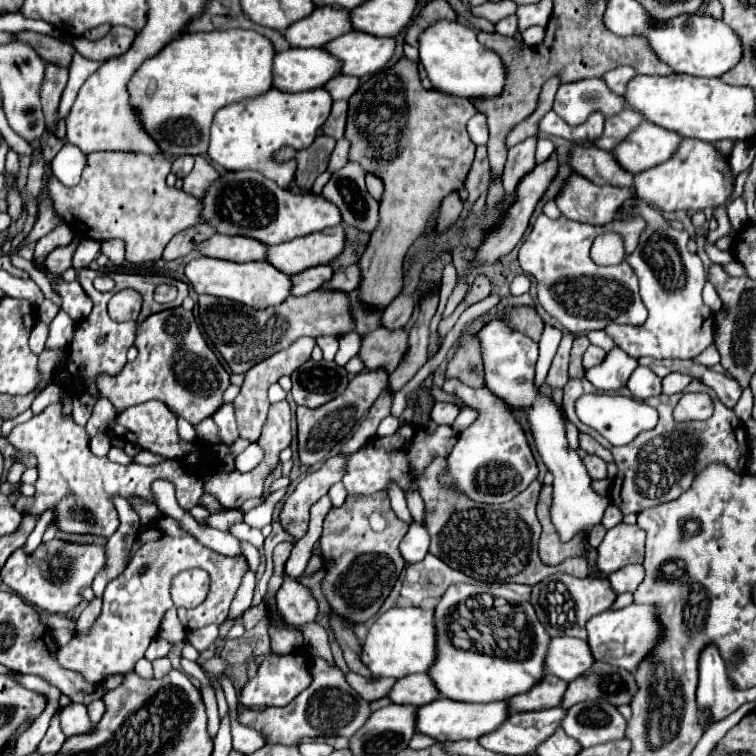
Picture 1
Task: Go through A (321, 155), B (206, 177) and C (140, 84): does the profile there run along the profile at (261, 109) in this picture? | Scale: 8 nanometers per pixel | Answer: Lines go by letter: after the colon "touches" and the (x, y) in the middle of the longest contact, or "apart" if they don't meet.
A: touches (296, 169)
B: touches (211, 161)
C: touches (227, 105)

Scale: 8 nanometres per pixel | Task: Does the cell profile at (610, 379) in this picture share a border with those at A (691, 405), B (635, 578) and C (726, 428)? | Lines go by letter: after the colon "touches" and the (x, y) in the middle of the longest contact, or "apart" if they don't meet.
A: apart
B: apart
C: touches (590, 383)

